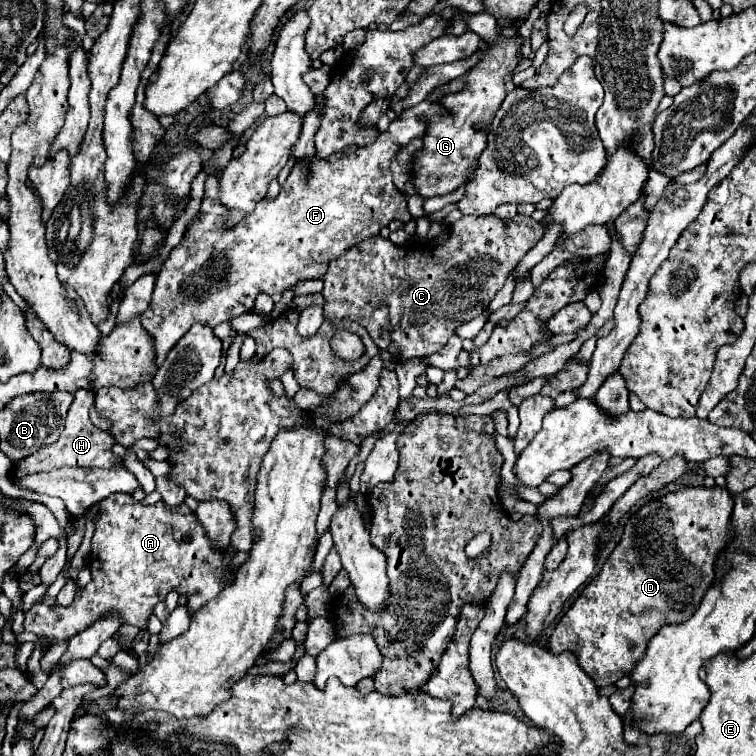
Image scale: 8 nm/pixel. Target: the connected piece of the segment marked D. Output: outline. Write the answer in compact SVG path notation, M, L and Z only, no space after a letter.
M681 488L641 506L625 524L621 542L597 578L559 620L549 650L573 652L597 688L631 674L647 642L663 624L681 624L711 586L717 554L731 540L733 498L725 488Z

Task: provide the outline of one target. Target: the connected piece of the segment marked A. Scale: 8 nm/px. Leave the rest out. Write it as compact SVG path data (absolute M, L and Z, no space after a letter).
M115 494L99 502L91 546L93 580L77 590L73 604L67 608L45 600L35 602L25 612L25 630L43 634L53 644L73 638L107 612L117 612L131 626L147 628L155 604L165 600L171 590L189 597L186 605L194 615L235 578L231 558L237 550L231 546L215 548L191 512L187 518L163 502L147 506L135 502L129 494Z

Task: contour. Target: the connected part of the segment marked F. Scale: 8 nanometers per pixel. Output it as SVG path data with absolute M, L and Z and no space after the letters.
M423 100L411 110L403 112L397 120L393 120L389 130L381 132L373 144L363 148L351 148L341 156L335 154L329 162L315 158L309 176L307 168L293 166L289 178L281 186L279 196L273 200L261 200L255 210L247 214L235 228L225 226L227 210L219 202L219 180L215 176L209 176L205 182L205 196L201 204L203 216L195 224L191 224L183 240L171 250L167 262L157 274L157 292L153 292L149 308L141 314L141 324L155 344L155 362L163 364L167 352L181 340L183 334L187 334L191 324L211 324L211 328L215 328L221 322L229 322L231 318L247 312L253 306L257 294L277 294L297 284L299 280L323 278L323 272L327 272L327 264L343 256L347 248L359 244L365 238L377 236L379 230L391 220L409 222L411 214L407 210L405 196L399 194L391 182L389 162L397 154L397 150L409 144L413 138L423 138L427 130L427 120L441 114L445 114L443 106L431 100Z

